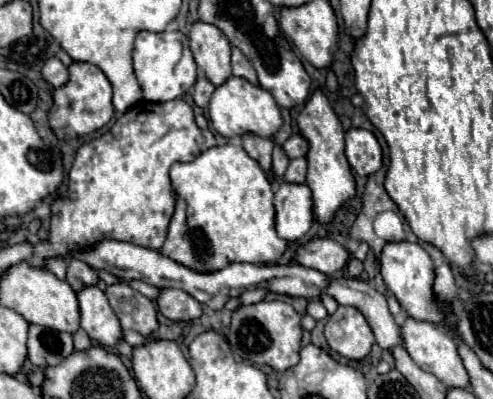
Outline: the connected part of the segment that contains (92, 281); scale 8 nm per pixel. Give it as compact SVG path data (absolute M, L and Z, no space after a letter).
M70 259L68 271L66 271L66 283L74 289L80 291L84 285L96 285L98 275L80 259Z

